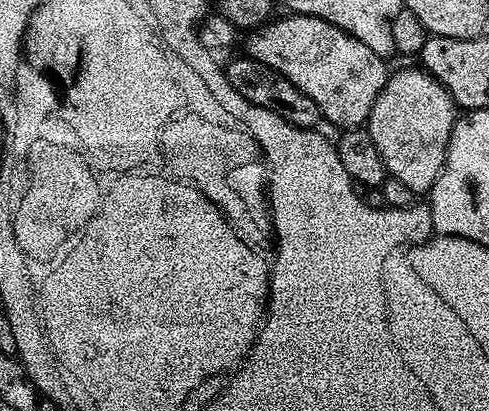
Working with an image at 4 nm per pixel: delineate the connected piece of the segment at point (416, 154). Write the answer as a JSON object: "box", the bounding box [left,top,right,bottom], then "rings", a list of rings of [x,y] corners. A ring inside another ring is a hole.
{"box":[365,68,457,194],"rings":[[[422,68],[403,69],[400,73],[392,72],[387,78],[385,87],[380,90],[371,108],[370,118],[365,126],[373,143],[377,143],[377,151],[385,163],[388,174],[396,177],[411,193],[430,194],[437,175],[447,162],[447,148],[451,132],[455,126],[457,106],[454,99],[440,81],[435,80],[430,73]]]}

